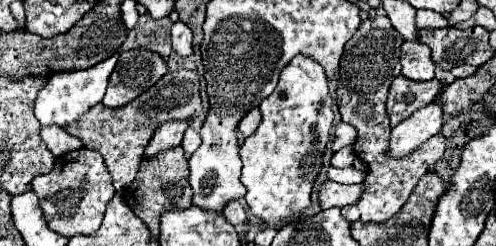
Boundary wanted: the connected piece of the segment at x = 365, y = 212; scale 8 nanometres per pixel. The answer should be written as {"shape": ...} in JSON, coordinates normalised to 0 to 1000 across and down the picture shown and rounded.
{"shape":[[[768,329],[768,346],[760,346],[760,362],[736,362],[736,378],[720,378],[720,394],[712,394],[712,411],[688,411],[688,427],[683,427],[692,492],[720,516],[720,533],[724,533],[724,565],[716,581],[716,622],[744,679],[740,728],[736,728],[740,768],[732,776],[728,809],[716,833],[688,850],[688,874],[704,907],[716,907],[716,898],[772,907],[772,898],[788,890],[808,850],[808,833],[821,817],[829,776],[841,760],[841,736],[873,687],[877,654],[885,654],[897,614],[901,573],[889,541],[881,541],[873,565],[857,573],[841,614],[817,646],[792,646],[792,638],[776,630],[780,589],[784,589],[784,541],[788,541],[784,467],[776,443],[784,354],[788,354],[788,329]]]}

